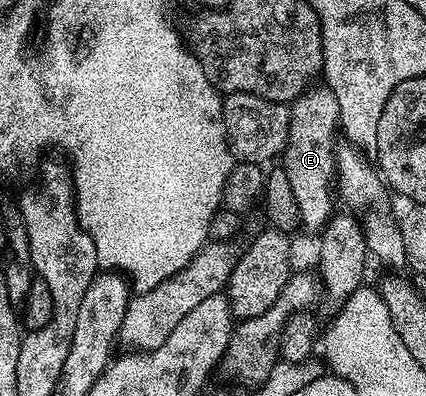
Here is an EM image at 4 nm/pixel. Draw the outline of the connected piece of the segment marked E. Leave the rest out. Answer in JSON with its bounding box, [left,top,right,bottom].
[282,86,340,233]

